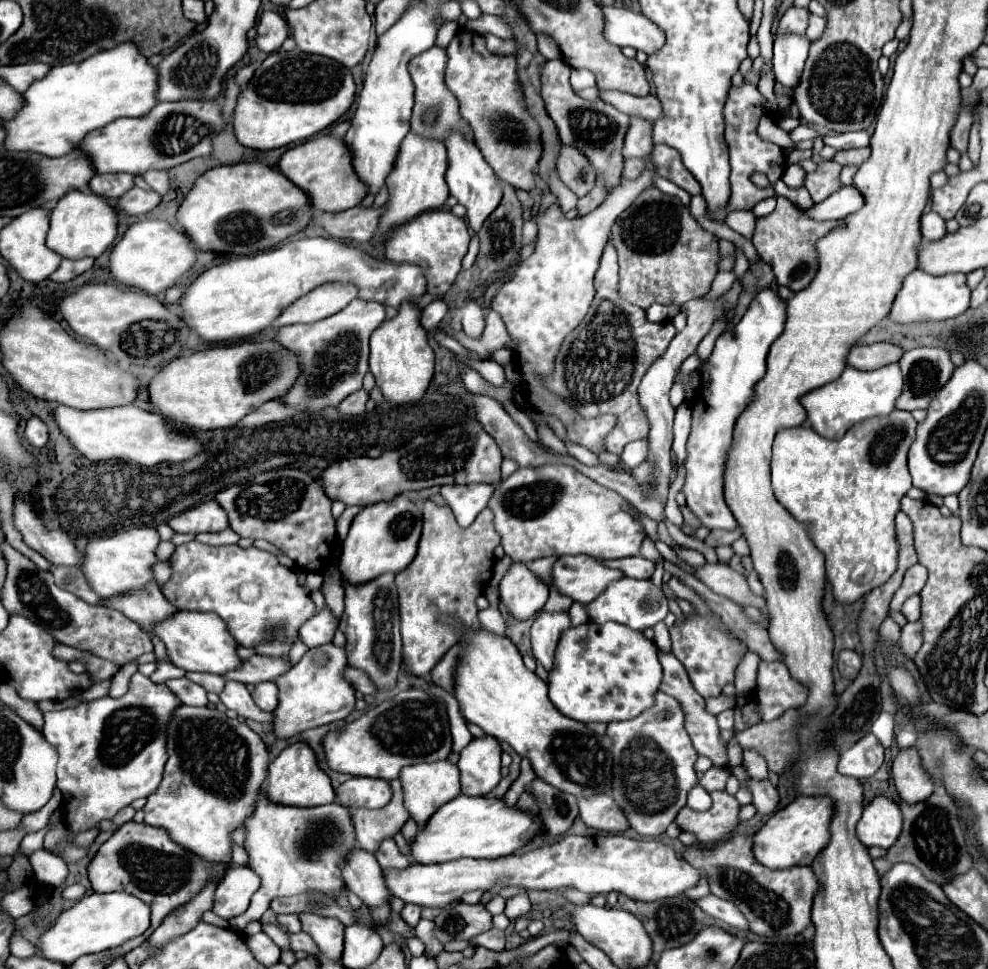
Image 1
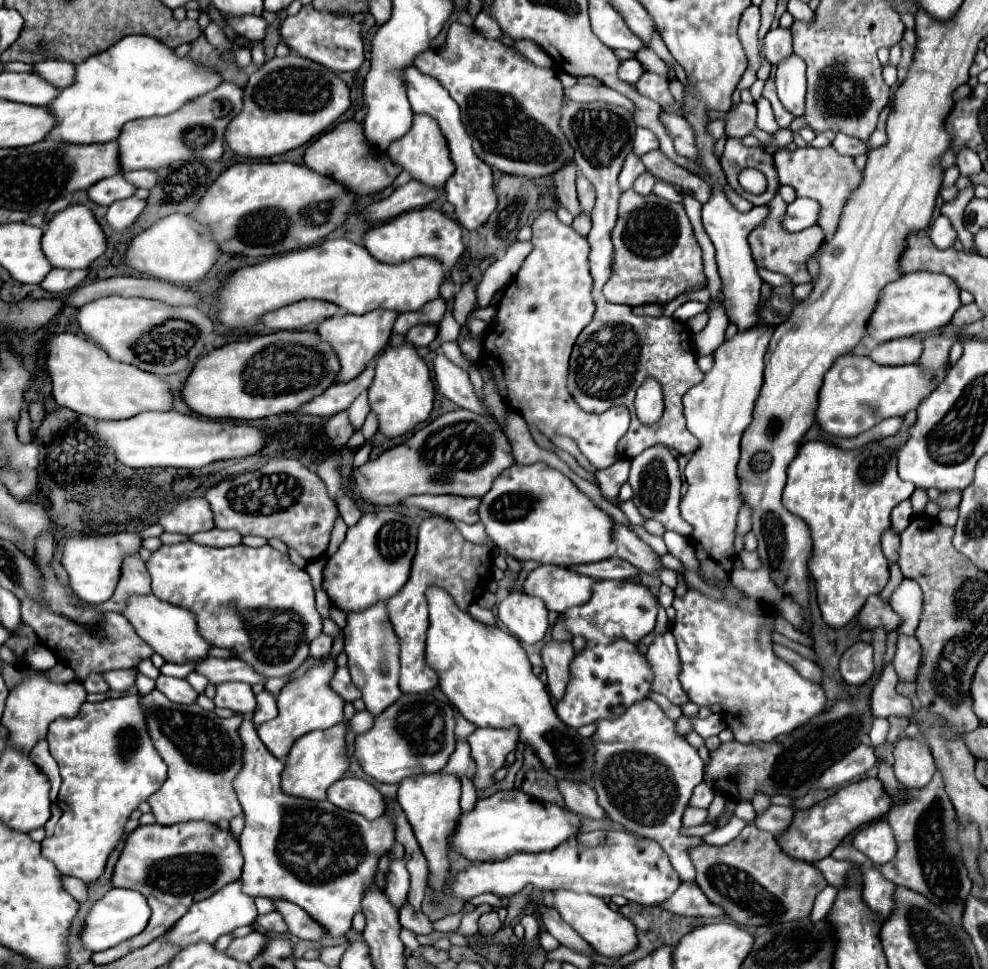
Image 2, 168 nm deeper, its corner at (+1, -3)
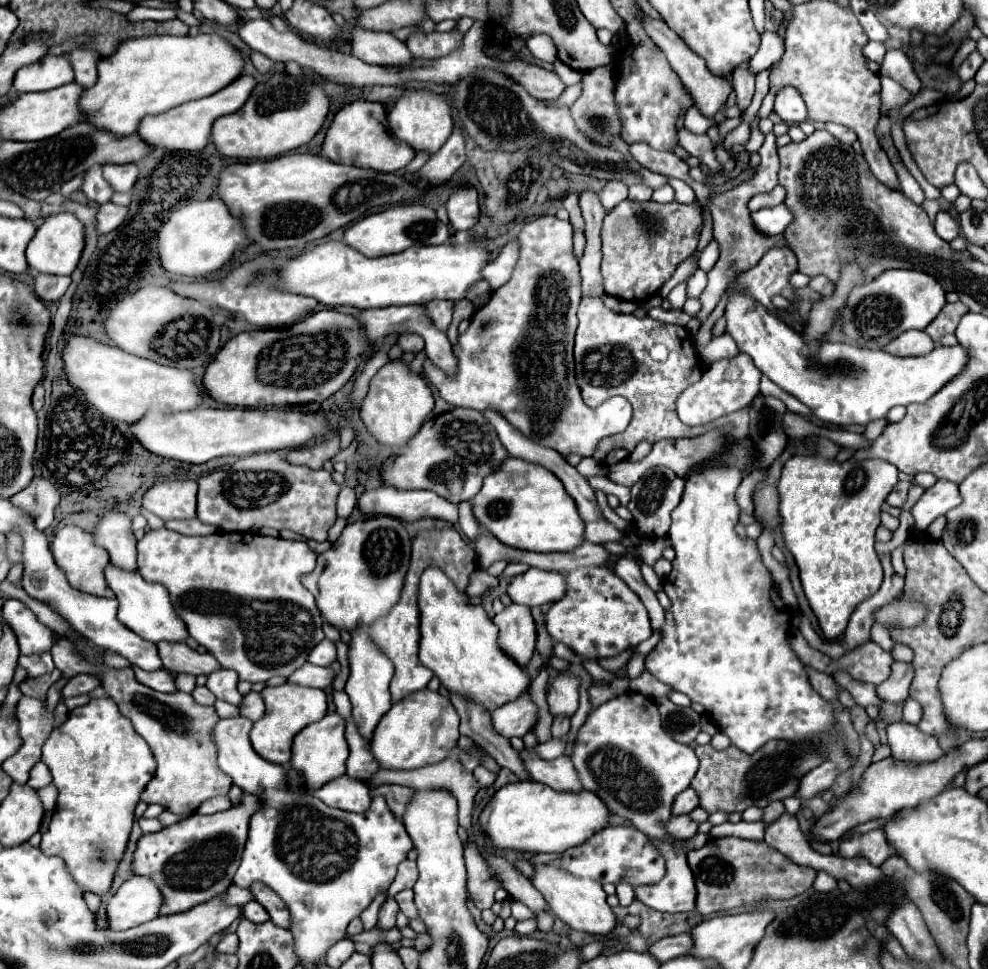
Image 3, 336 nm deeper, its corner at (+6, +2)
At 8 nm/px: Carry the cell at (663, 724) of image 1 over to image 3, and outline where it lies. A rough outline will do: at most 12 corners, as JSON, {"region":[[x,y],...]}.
{"region":[[624,693],[580,727],[570,759],[612,815],[676,849],[672,803],[698,757]]}

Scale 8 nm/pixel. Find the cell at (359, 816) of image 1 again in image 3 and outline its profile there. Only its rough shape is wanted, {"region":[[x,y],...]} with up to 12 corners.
{"region":[[386,893],[376,895],[370,907],[360,915],[364,929],[376,927],[378,909]]}

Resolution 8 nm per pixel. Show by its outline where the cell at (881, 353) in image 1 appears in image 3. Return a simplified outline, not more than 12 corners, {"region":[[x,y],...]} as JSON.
{"region":[[906,331],[886,353],[926,355],[936,345],[924,331]]}

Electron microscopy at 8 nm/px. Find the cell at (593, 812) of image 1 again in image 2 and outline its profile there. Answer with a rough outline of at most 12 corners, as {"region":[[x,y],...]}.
{"region":[[557,780],[565,806],[585,818],[605,818],[589,784]]}

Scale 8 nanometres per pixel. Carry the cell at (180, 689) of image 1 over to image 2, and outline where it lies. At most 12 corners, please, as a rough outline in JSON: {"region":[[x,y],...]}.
{"region":[[159,676],[157,690],[171,702],[193,704],[197,692],[181,678]]}

